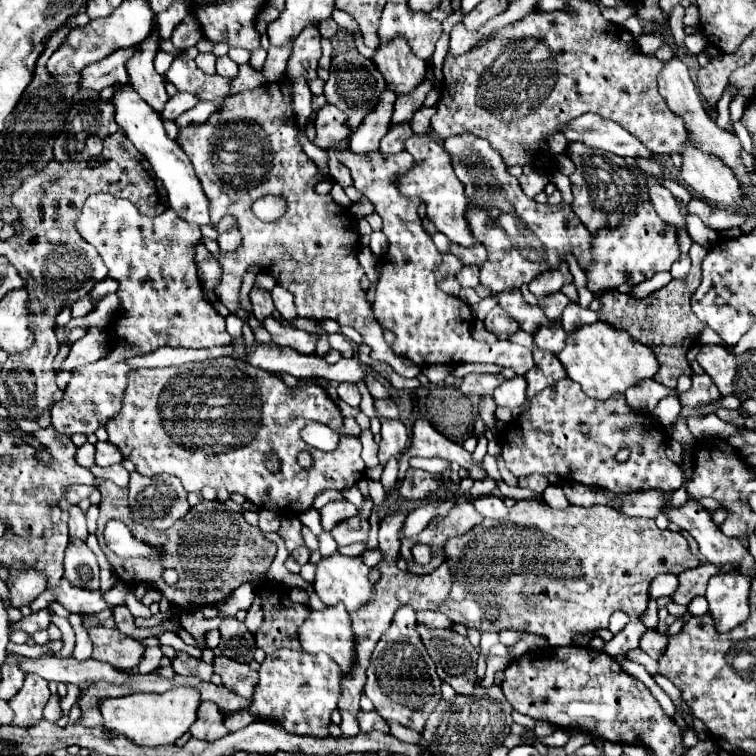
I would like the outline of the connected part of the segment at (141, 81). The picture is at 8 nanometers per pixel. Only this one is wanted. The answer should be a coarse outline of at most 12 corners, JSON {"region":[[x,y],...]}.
{"region":[[158,24],[126,62],[132,88],[156,112],[168,94],[154,70]]}

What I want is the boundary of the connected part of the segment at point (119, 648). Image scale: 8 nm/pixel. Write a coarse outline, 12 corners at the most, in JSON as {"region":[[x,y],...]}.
{"region":[[90,628],[92,658],[136,668],[144,646],[116,628]]}

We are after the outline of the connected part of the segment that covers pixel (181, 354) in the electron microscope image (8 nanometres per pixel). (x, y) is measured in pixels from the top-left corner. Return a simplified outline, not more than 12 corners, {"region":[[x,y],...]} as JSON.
{"region":[[231,346],[158,348],[126,360],[132,370],[234,357]]}

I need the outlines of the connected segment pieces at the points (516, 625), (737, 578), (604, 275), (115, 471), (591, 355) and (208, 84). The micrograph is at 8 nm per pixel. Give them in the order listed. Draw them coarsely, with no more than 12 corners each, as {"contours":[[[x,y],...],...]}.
{"contours":[[[520,500],[450,538],[434,610],[570,646],[700,564],[610,506]],[[720,572],[706,600],[718,630],[748,618],[750,576]],[[650,200],[592,240],[590,292],[640,284],[678,260]],[[94,464],[90,472],[96,478],[128,486],[128,470],[122,464],[106,468]],[[606,322],[568,332],[558,360],[596,400],[658,372],[648,346]],[[180,54],[166,78],[180,90],[218,106],[230,80],[204,74],[192,58]]]}

